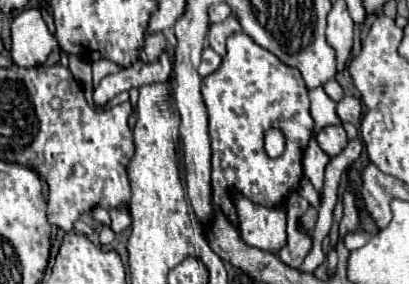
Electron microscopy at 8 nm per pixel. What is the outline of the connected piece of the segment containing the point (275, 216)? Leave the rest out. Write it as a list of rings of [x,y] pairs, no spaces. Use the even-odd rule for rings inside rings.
[[[232,194],[242,240],[266,252],[278,252],[286,244],[286,214],[250,202],[242,194]]]

